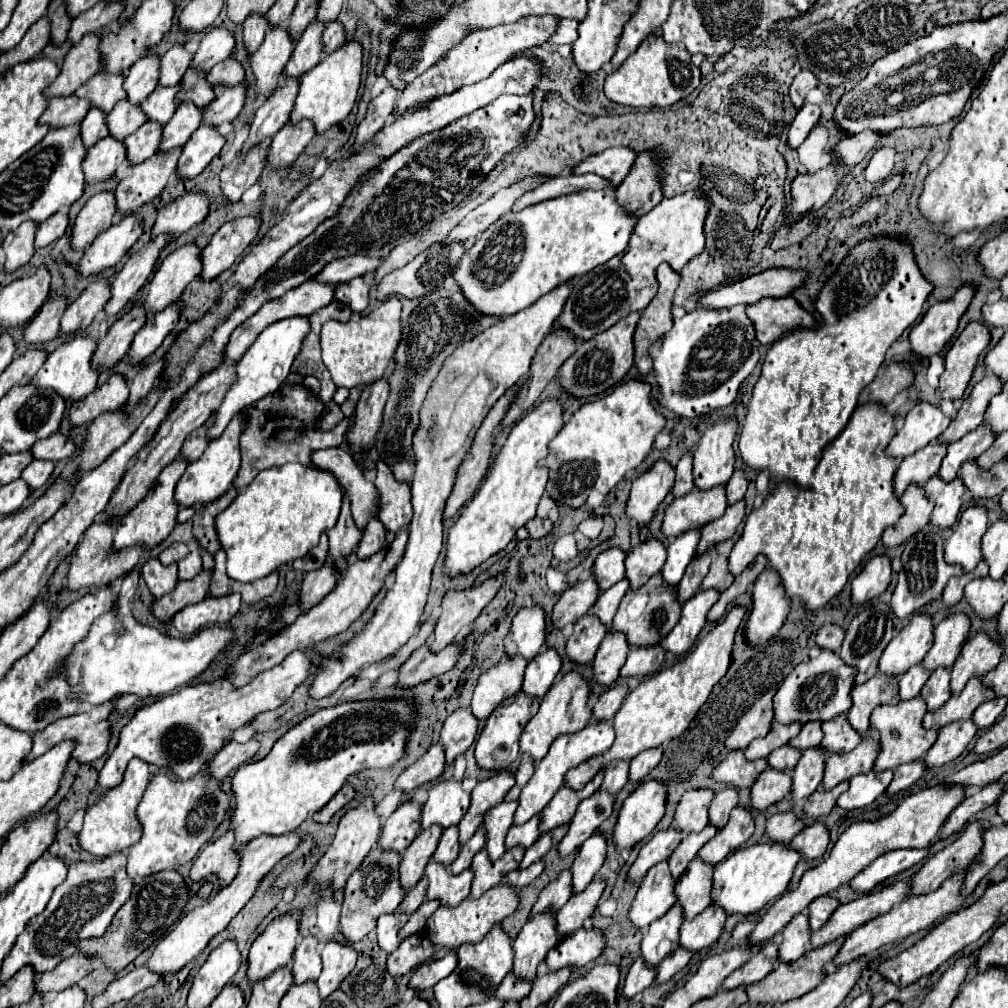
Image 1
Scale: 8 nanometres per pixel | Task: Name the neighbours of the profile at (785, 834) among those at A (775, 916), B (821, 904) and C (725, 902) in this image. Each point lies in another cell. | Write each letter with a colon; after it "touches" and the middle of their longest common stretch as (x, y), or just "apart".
A: apart
B: apart
C: touches (775, 842)

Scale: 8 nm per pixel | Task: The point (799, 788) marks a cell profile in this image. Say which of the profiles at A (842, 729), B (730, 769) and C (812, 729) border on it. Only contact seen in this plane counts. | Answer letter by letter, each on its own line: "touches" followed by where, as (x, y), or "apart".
A: touches (822, 751)
B: apart
C: touches (810, 748)

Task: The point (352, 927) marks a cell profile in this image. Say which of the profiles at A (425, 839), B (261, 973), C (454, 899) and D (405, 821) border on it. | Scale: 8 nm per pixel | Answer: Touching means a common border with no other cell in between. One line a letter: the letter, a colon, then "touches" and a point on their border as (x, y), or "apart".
A: touches (398, 874)
B: apart
C: apart
D: touches (386, 851)

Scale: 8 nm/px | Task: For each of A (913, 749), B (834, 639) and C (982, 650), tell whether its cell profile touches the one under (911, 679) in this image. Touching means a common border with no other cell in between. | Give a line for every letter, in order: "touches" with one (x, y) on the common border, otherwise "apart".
A: touches (909, 700)
B: apart
C: apart

